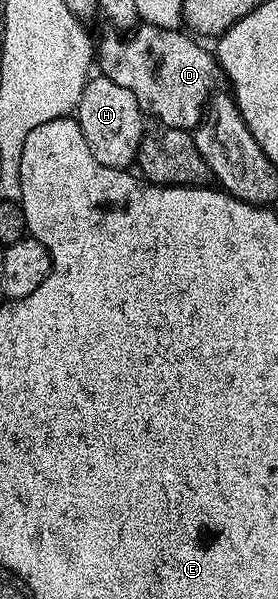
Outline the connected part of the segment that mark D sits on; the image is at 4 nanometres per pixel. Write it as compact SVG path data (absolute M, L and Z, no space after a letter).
M139 24L129 31L130 39L122 32L110 32L96 42L96 70L101 77L112 80L112 84L120 84L120 88L128 88L132 96L136 96L136 104L140 104L143 115L147 119L159 118L163 127L171 130L193 131L202 121L202 115L209 103L211 94L219 89L220 71L218 59L201 46L197 37L183 32L181 29L165 30L159 26Z

